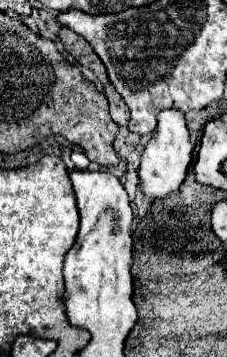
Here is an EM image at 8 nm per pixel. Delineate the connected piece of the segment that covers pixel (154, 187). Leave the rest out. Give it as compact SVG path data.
M174 108L162 110L158 114L156 132L148 140L146 150L142 154L142 164L140 164L140 170L138 170L140 190L146 196L152 196L152 198L164 198L166 194L178 190L180 184L186 178L186 170L188 170L190 160L192 160L192 144L190 144L190 138L188 138L184 112L178 112Z

